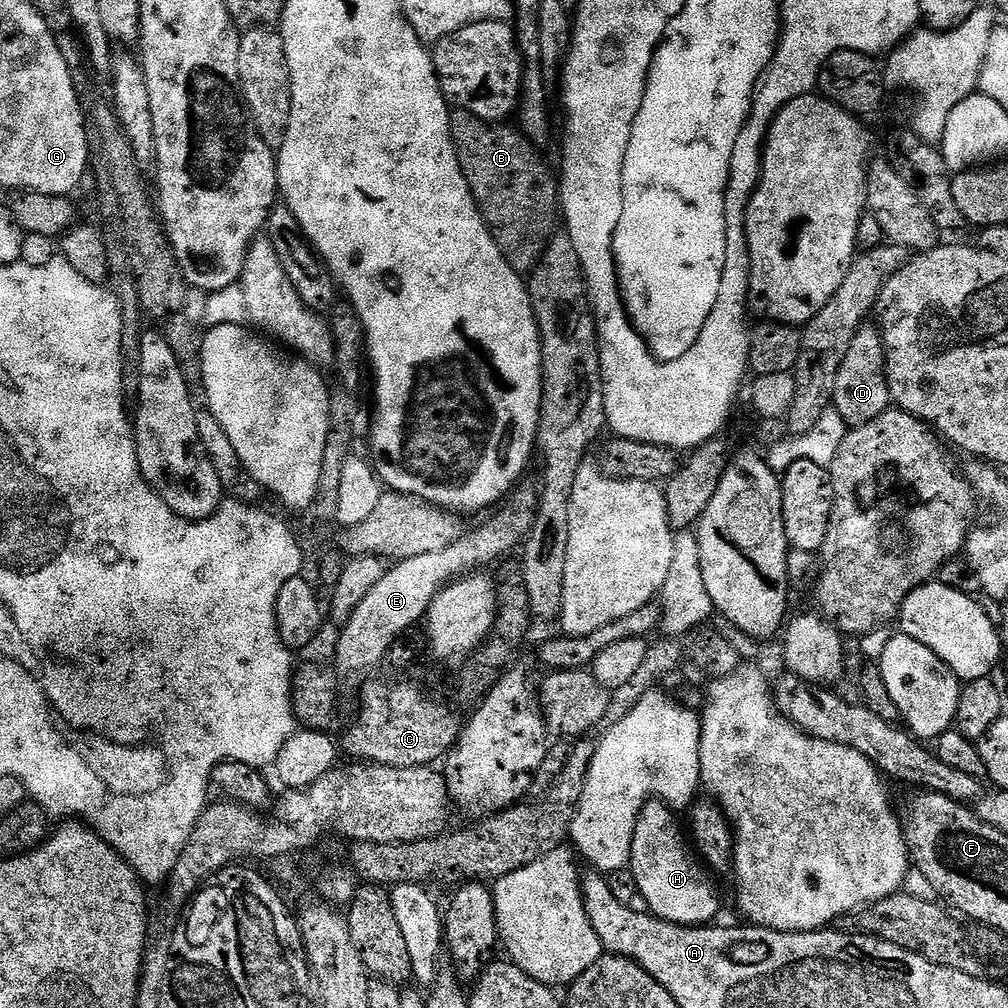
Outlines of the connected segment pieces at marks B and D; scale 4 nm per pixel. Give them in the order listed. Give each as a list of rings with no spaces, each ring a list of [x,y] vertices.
[[[460,110],[452,118],[452,139],[456,142],[457,152],[468,163],[466,168],[468,184],[480,202],[484,219],[495,229],[496,241],[500,243],[500,248],[517,270],[525,270],[524,268],[532,270],[543,257],[549,240],[557,231],[558,180],[555,175],[552,177],[551,170],[536,153],[539,152],[537,145],[521,135],[515,127],[512,127],[513,129],[504,127],[508,126],[493,126],[489,121],[480,120],[471,113]]]
[[[869,326],[861,327],[842,360],[838,374],[833,377],[835,389],[832,391],[832,406],[839,417],[849,427],[860,427],[882,413],[889,411],[891,396],[887,375],[884,370],[884,343],[881,333]]]

